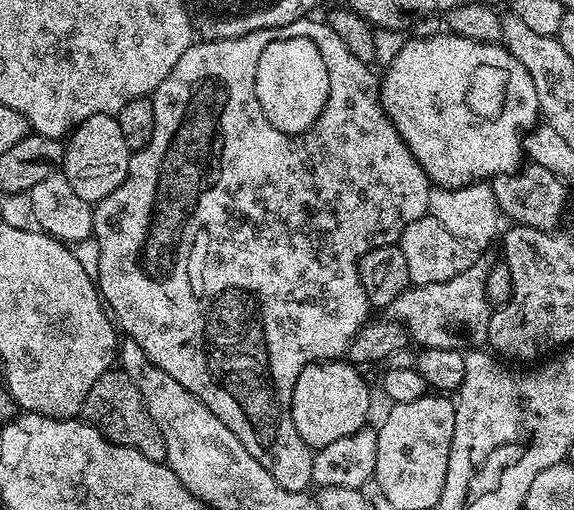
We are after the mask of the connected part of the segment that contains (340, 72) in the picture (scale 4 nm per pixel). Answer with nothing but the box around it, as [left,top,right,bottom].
[92,17,430,491]

